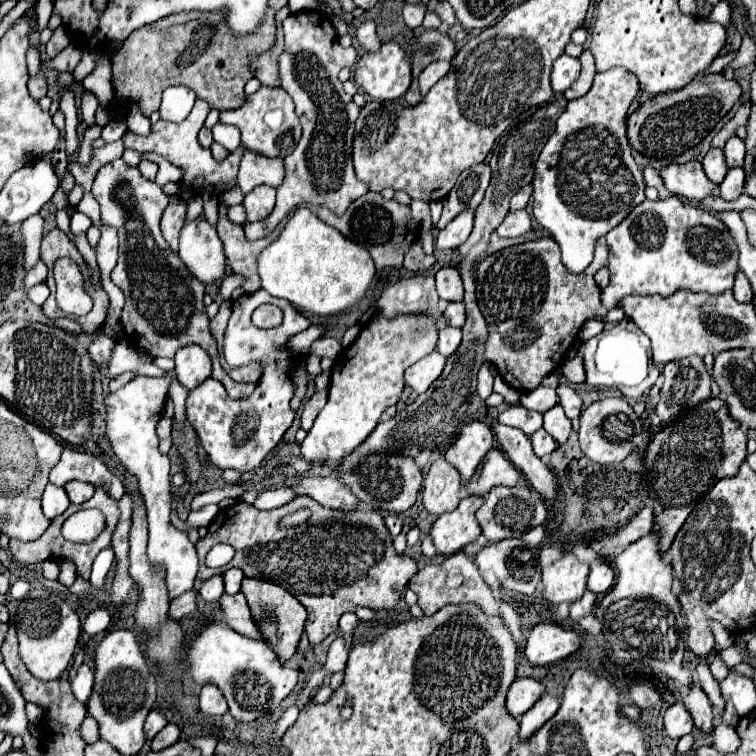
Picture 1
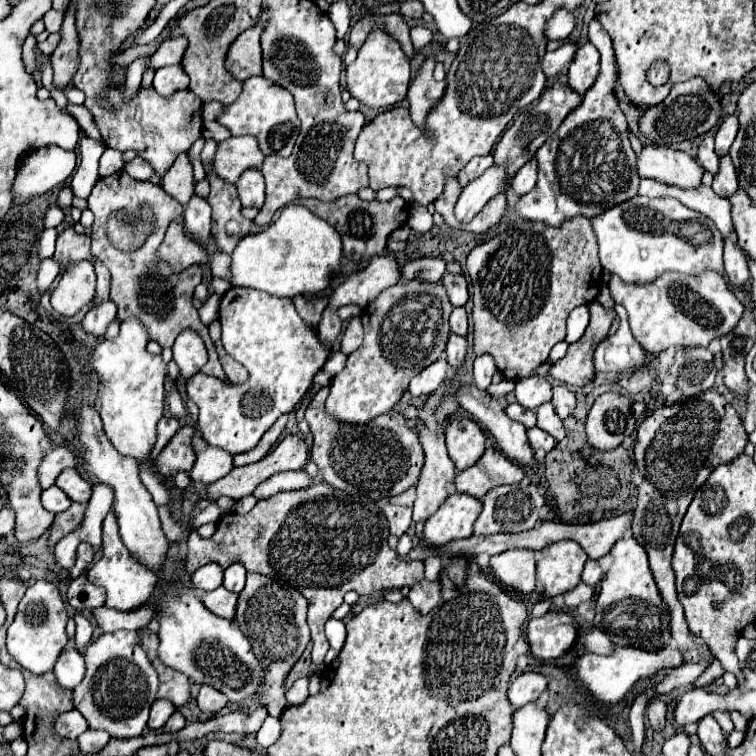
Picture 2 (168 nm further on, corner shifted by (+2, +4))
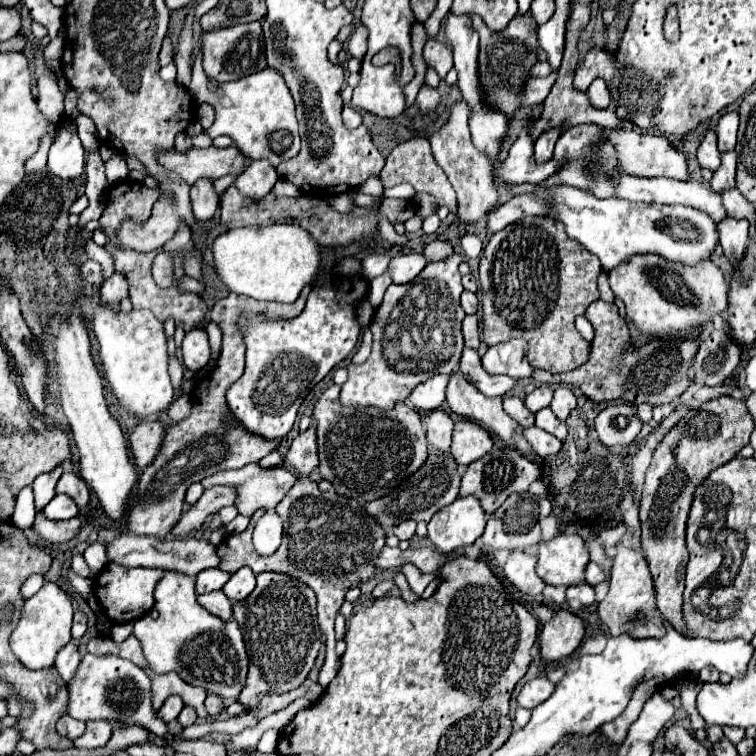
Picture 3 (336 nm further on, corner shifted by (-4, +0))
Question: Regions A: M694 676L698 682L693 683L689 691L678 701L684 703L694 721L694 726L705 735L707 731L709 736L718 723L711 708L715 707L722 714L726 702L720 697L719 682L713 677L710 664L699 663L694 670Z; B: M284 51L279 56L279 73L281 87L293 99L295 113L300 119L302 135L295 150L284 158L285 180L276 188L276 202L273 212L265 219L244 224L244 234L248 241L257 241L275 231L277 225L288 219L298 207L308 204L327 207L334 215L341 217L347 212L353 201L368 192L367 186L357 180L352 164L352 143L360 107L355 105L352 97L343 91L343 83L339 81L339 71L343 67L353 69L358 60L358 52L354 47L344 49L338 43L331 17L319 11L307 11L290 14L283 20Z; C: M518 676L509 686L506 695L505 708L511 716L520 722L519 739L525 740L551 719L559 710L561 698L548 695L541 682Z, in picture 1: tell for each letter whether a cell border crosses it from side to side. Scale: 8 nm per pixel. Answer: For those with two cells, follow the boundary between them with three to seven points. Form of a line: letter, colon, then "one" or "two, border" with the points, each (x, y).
A: two, border (698, 681), (706, 694), (712, 706)
B: one
C: two, border (545, 691), (531, 706), (519, 720)

